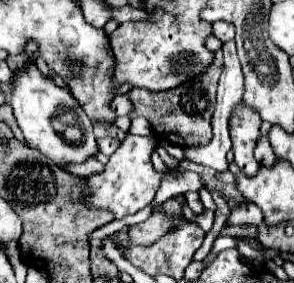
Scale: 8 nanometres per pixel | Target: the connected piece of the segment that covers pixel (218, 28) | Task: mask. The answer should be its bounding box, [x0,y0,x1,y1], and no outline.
[211,21,235,43]

